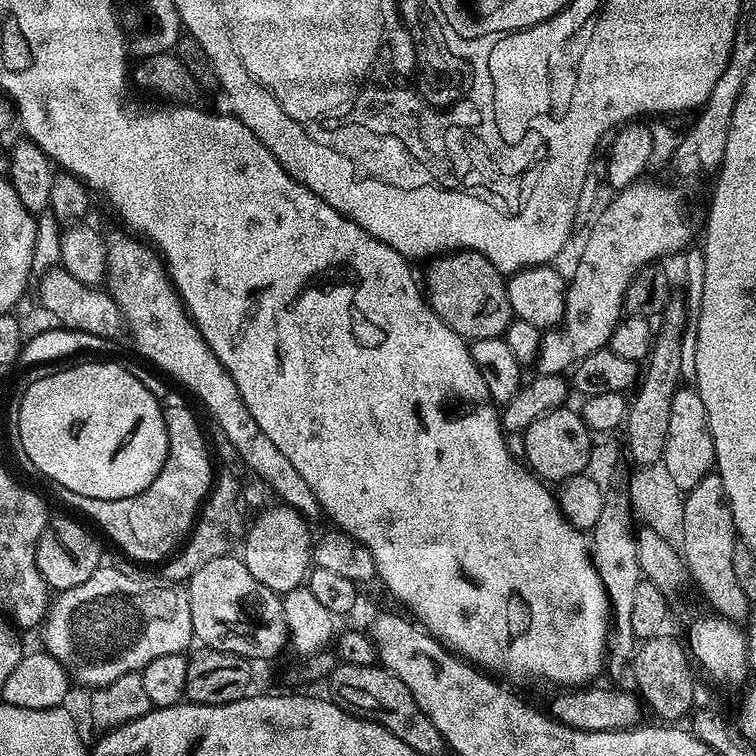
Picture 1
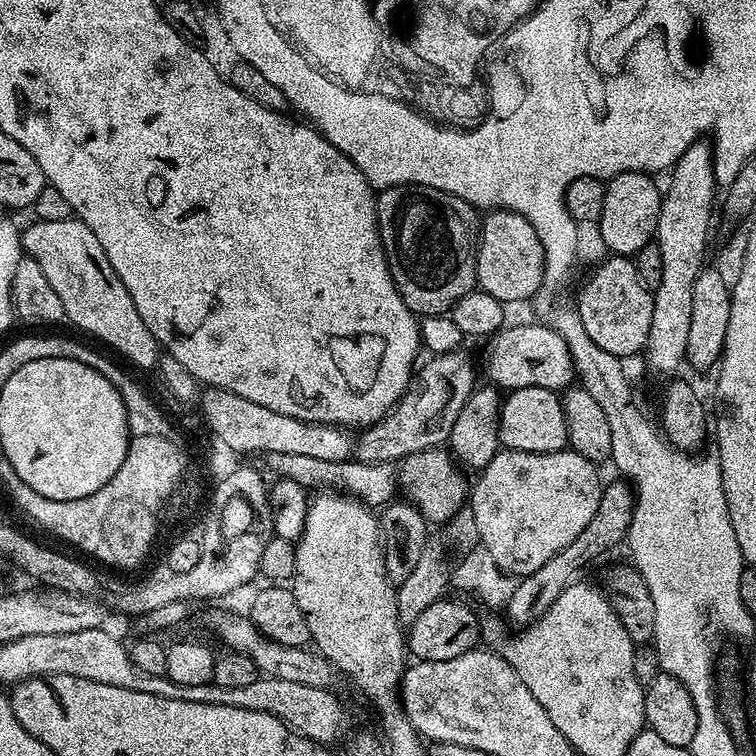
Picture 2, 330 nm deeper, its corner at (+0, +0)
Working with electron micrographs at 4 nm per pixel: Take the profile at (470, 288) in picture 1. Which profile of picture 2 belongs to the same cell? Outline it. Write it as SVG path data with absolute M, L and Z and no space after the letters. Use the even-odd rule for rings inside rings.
M412 186L383 189L375 197L376 225L380 227L380 241L388 259L388 269L398 294L402 294L402 302L421 317L442 316L451 313L452 307L477 287L478 212L462 198L442 190L423 189L424 200L416 200L416 195L417 189Z

